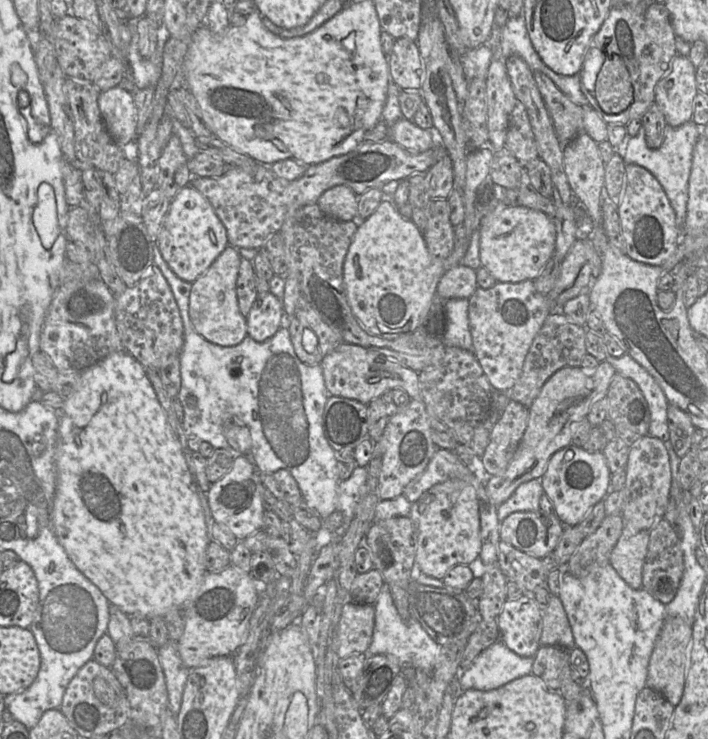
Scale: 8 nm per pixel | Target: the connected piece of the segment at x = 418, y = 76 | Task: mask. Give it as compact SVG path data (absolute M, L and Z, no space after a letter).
M408 38L395 39L388 64L390 78L400 90L421 91L423 62L416 41Z

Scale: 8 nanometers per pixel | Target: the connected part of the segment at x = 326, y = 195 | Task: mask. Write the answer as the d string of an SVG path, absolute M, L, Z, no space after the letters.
M337 185L324 191L317 201L320 210L338 221L351 221L357 215L358 196L351 188Z

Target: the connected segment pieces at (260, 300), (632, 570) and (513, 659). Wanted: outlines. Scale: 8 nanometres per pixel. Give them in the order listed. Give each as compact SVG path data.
M271 292L258 294L246 318L247 335L256 342L271 338L280 328L283 303Z
M623 528L610 554L610 564L632 589L642 588L642 570L649 545L649 531Z
M497 641L478 655L470 666L458 674L462 691L490 691L532 674L534 657L521 657L502 641Z

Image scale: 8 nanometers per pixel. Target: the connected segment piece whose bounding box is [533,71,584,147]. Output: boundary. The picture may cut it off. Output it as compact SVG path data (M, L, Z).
M533 71L533 75L559 143L564 147L584 133L583 108L571 102L546 74Z

